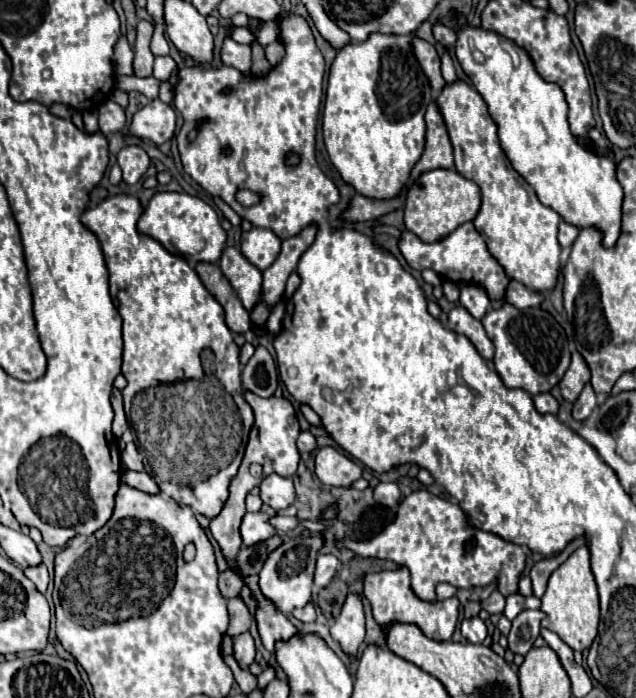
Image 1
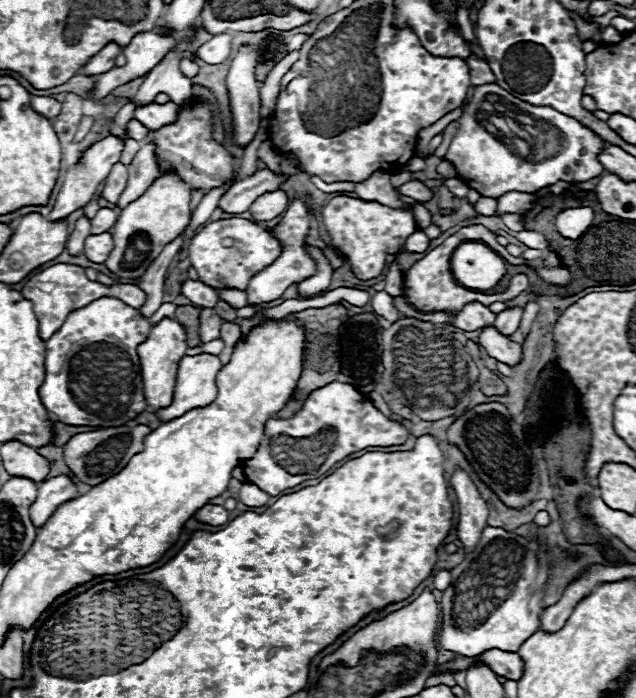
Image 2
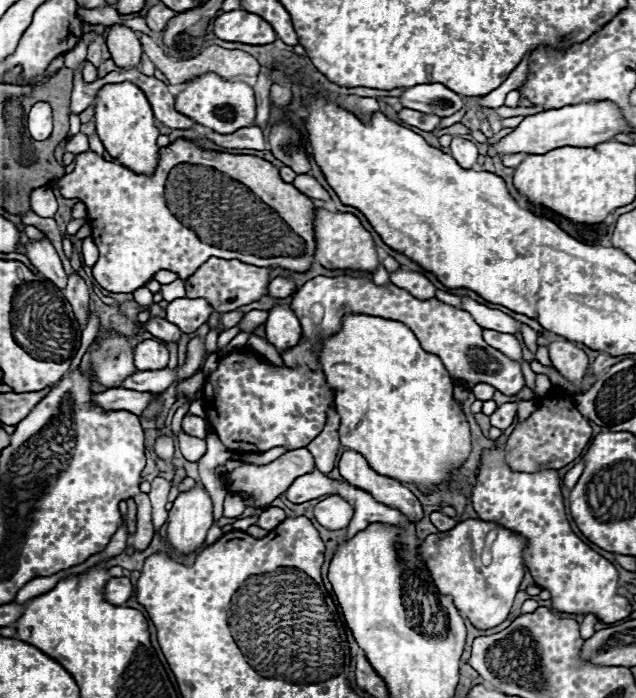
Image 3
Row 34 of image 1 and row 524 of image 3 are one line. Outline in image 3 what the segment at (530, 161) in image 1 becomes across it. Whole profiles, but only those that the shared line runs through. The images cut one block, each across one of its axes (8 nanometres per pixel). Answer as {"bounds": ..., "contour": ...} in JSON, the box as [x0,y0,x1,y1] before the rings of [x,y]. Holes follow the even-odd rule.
{"bounds":[420,518,528,628],"contour":[[[468,518],[448,532],[430,534],[420,544],[420,556],[432,572],[434,584],[440,592],[454,598],[456,608],[476,626],[494,628],[506,620],[514,596],[524,578],[524,550],[528,540],[498,522]]]}

